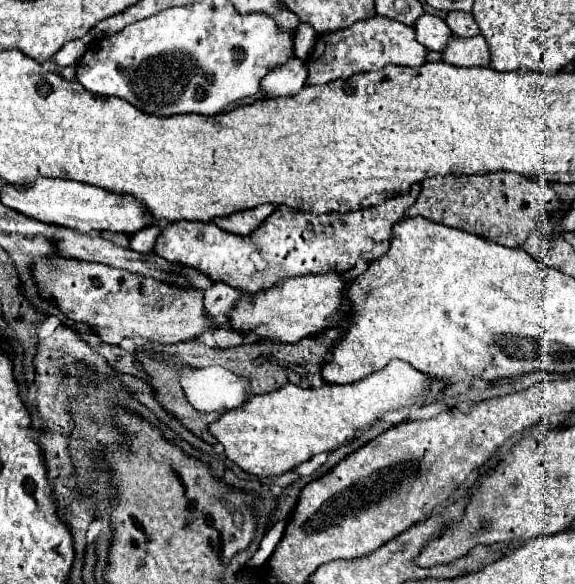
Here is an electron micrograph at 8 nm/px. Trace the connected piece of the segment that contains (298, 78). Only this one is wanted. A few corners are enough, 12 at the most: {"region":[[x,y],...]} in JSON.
{"region":[[299,57],[273,69],[261,81],[267,97],[297,95],[307,81]]}

